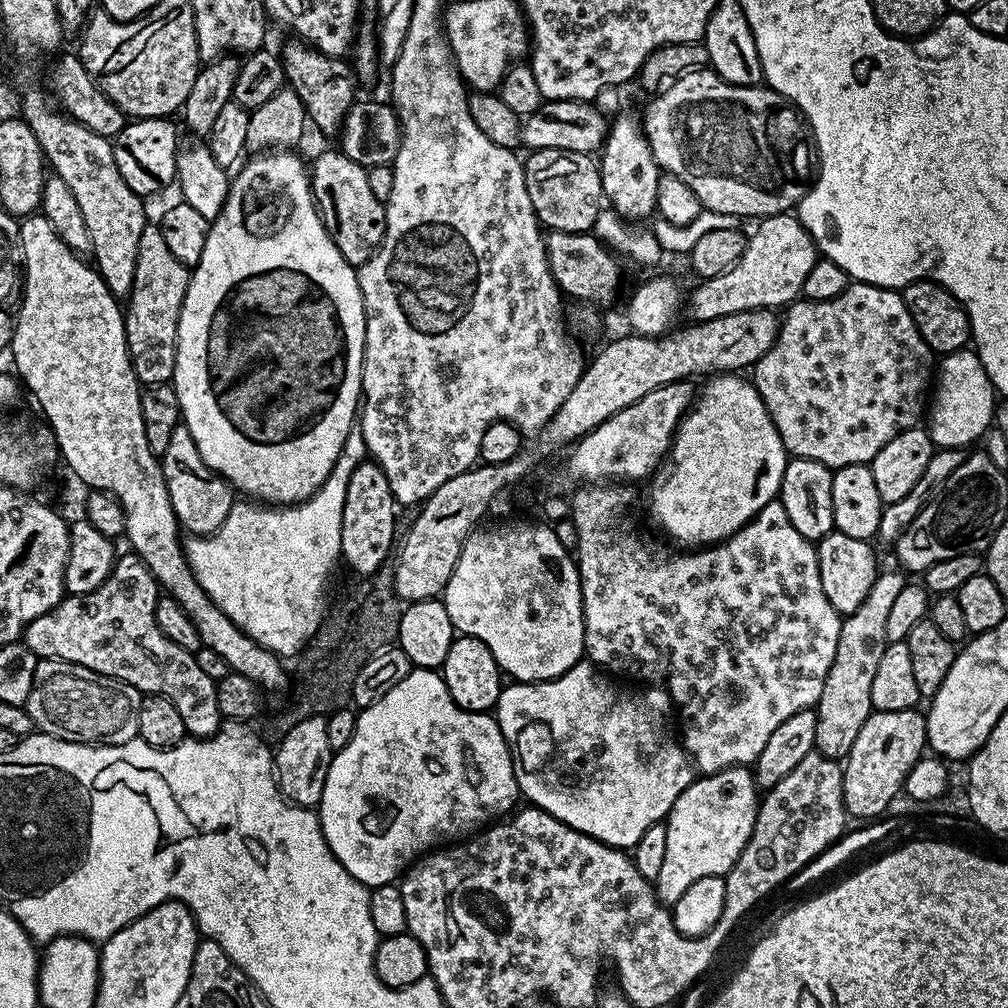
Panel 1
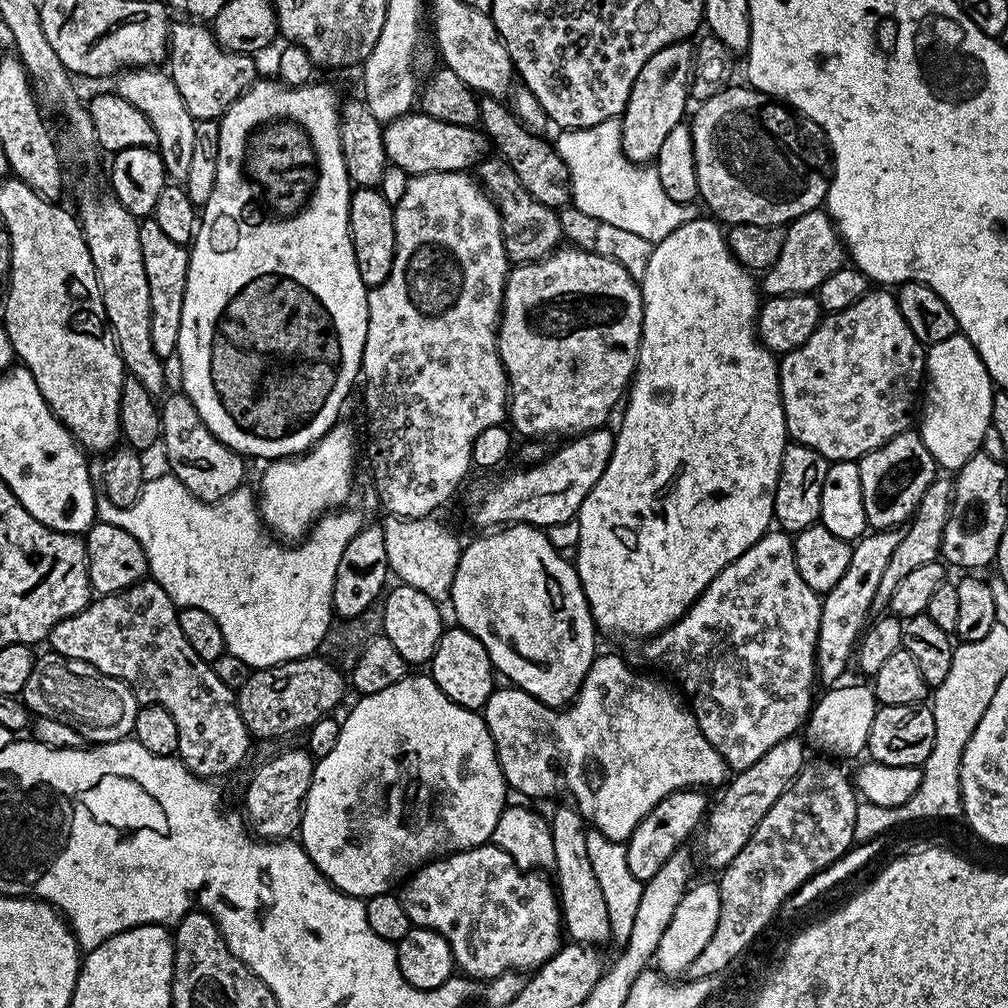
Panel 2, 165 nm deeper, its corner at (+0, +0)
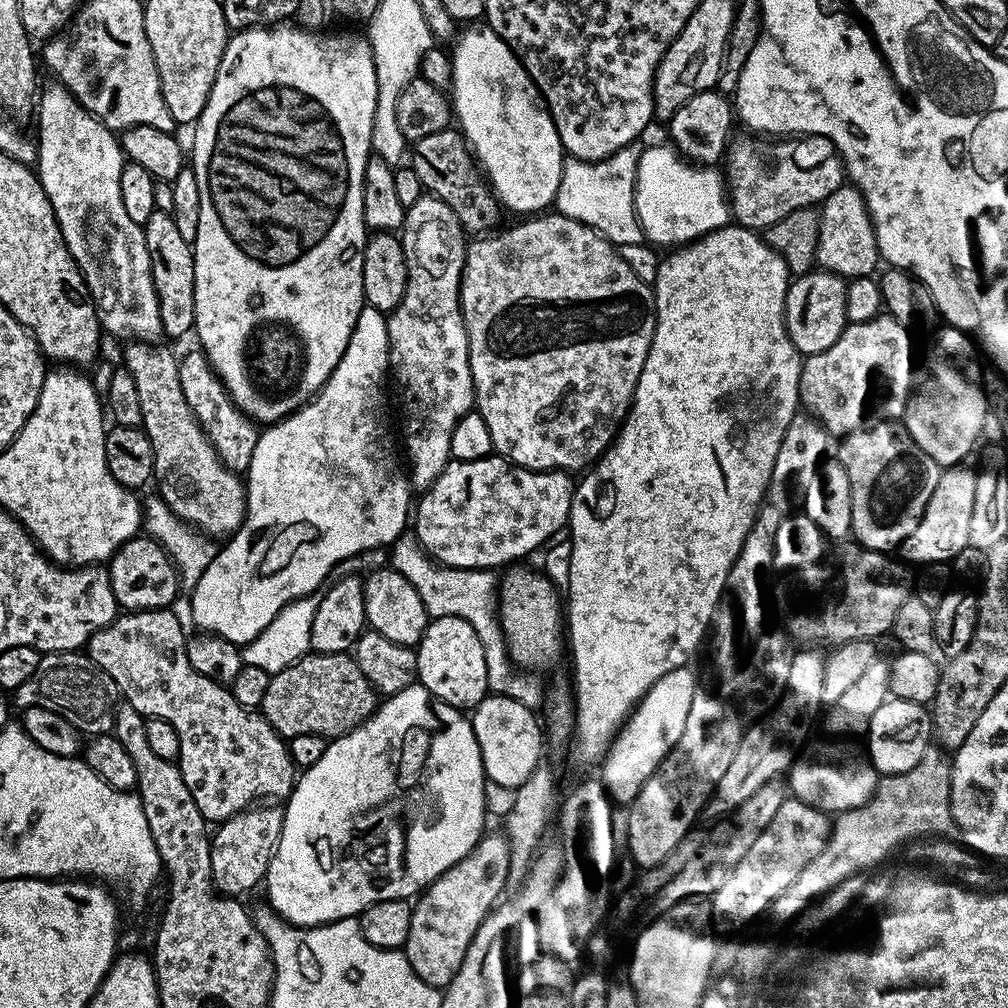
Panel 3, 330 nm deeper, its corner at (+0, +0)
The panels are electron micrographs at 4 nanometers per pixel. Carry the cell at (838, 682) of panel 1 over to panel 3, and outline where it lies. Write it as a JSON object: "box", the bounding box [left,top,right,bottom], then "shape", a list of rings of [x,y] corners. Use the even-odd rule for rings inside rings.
{"box":[898,462,978,566],"shape":[[[968,462],[950,464],[941,471],[938,486],[934,486],[934,494],[930,494],[930,502],[926,504],[926,510],[922,514],[922,522],[918,522],[918,526],[914,526],[914,531],[900,543],[898,556],[901,556],[899,556],[901,561],[904,559],[908,564],[920,564],[919,566],[948,564],[969,548],[970,521],[974,515],[974,493],[978,486],[977,469],[971,468],[970,465]]]}

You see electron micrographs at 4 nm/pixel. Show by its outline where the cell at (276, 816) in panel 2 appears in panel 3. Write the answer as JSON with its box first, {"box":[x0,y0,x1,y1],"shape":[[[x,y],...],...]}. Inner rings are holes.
{"box":[210,806,284,898],"shape":[[[253,806],[232,816],[219,825],[220,828],[211,833],[212,853],[210,854],[210,870],[212,885],[217,892],[233,898],[243,897],[243,892],[259,885],[268,872],[268,863],[278,846],[278,838],[282,838],[284,825],[284,809]]]}

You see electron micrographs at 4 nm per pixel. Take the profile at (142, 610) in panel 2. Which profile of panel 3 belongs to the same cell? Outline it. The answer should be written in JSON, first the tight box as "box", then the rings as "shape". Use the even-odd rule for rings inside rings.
{"box":[86,607,298,822],"shape":[[[167,607],[141,612],[128,610],[117,615],[115,620],[111,620],[105,628],[89,638],[86,645],[88,659],[116,683],[117,693],[123,703],[134,706],[134,710],[146,718],[162,718],[170,722],[174,730],[178,730],[178,763],[182,782],[186,782],[186,787],[190,789],[194,803],[198,805],[198,810],[202,810],[205,820],[223,822],[237,816],[245,808],[253,807],[257,802],[267,801],[264,800],[267,796],[291,796],[298,779],[298,769],[292,763],[285,737],[278,735],[264,721],[259,711],[243,708],[234,698],[231,687],[198,674],[198,670],[190,666],[190,658],[186,658],[186,631],[172,611],[171,607]]]}

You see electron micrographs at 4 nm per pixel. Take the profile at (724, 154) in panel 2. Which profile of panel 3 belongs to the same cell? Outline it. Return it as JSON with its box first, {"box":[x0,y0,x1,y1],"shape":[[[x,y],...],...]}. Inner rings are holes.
{"box":[726,134,846,230],"shape":[[[756,134],[731,137],[726,149],[726,195],[730,201],[730,212],[735,223],[742,228],[763,230],[769,228],[778,218],[786,218],[786,214],[794,214],[794,210],[802,210],[823,204],[834,190],[838,190],[846,182],[846,169],[840,152],[834,142],[825,136],[802,136],[799,138],[761,138]]]}

